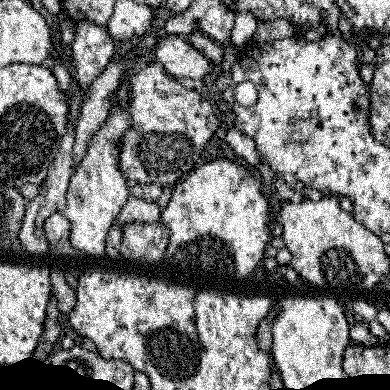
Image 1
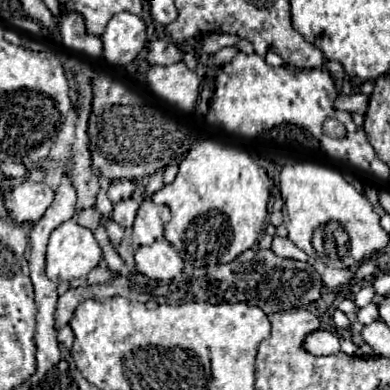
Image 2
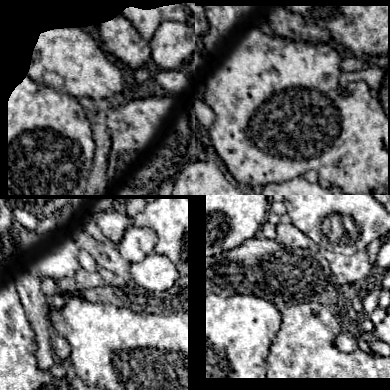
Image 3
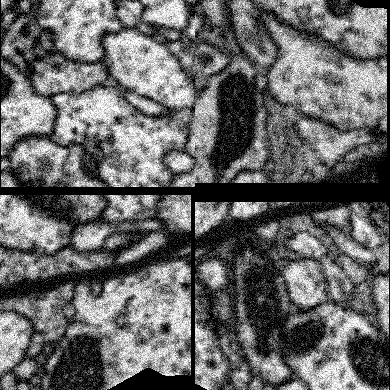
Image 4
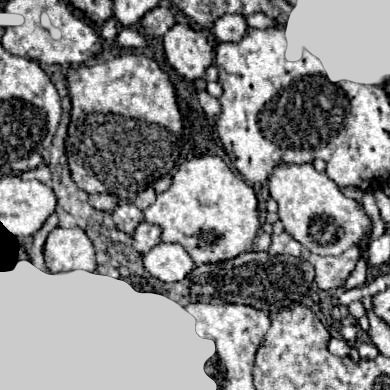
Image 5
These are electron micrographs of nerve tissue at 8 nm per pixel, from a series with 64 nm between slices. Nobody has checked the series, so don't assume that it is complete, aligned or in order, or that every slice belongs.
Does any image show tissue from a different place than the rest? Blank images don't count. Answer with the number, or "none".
4

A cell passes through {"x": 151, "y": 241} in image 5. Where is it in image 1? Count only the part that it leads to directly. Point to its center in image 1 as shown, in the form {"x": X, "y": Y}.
{"x": 145, "y": 246}

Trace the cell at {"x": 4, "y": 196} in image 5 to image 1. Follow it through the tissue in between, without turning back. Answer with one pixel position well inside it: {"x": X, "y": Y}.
{"x": 56, "y": 228}

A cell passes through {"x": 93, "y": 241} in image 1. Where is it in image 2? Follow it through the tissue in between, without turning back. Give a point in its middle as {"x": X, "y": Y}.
{"x": 90, "y": 218}

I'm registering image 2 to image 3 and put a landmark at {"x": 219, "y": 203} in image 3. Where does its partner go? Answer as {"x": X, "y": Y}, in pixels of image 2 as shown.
{"x": 219, "y": 209}

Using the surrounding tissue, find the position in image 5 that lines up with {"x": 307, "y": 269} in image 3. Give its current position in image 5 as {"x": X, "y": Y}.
{"x": 299, "y": 274}

